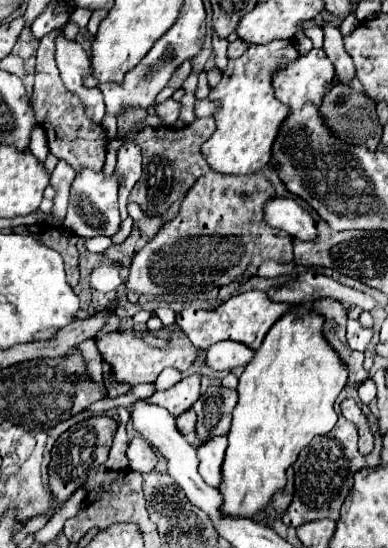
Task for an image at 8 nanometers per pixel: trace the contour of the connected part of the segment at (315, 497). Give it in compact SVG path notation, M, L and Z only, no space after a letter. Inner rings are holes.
M339 416L335 428L329 434L311 440L309 448L301 452L293 468L295 468L295 496L287 512L281 516L281 520L285 526L299 528L301 524L311 520L339 518L339 508L347 498L347 494L351 492L353 476L361 468L371 468L371 454L369 456L359 454L357 428L351 422L347 422L343 416Z

